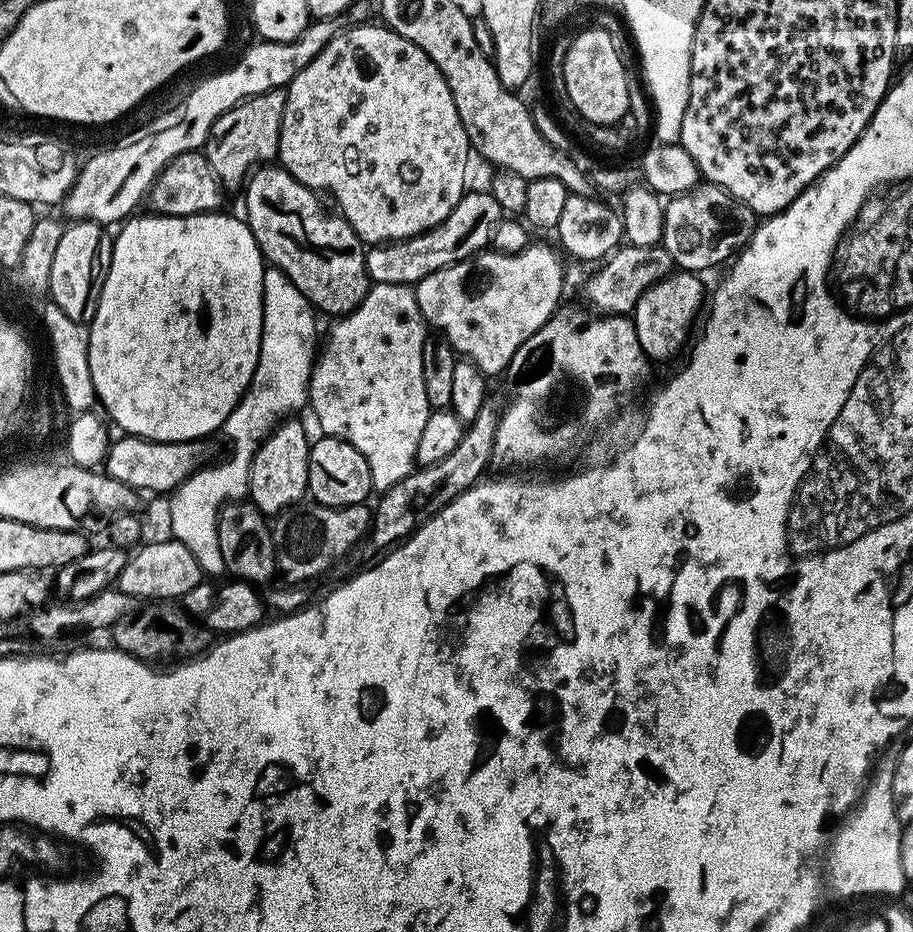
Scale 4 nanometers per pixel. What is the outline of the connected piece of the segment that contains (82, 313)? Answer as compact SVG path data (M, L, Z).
M92 220L69 223L62 234L62 242L58 242L54 262L50 262L48 292L51 303L57 304L66 318L74 318L74 322L79 324L91 324L98 310L98 298L102 294L112 257L113 237L110 232L108 236L108 232L105 225L95 224Z

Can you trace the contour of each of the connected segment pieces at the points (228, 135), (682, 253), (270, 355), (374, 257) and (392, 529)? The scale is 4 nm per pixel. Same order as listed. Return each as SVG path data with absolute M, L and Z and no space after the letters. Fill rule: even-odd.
M272 88L261 96L250 96L235 104L212 124L206 145L206 155L212 173L225 189L243 185L257 166L267 165L277 159L280 150L282 114L286 106L287 91Z
M701 182L690 190L679 192L663 205L664 237L662 246L670 254L675 267L683 270L688 264L705 264L709 270L716 264L731 261L754 234L758 217L738 198L717 184Z
M274 267L265 271L260 357L244 396L236 403L222 429L223 435L232 439L232 453L221 464L197 468L186 482L179 484L171 493L172 505L168 508L171 535L182 542L190 554L194 554L200 563L201 573L209 577L220 578L225 575L216 524L220 521L220 509L225 504L243 501L248 496L254 449L281 423L282 418L296 414L300 407L303 409L308 403L308 383L318 356L315 315L317 313L308 299L300 293L298 286L294 286L294 282L290 282L290 278L286 278L284 272Z
M465 191L458 206L454 206L454 210L450 210L450 214L446 214L446 218L442 218L438 226L405 240L389 240L371 245L366 252L368 279L372 284L414 286L422 278L434 274L434 270L454 266L458 262L469 260L477 252L485 251L491 245L492 235L501 219L500 207L498 202L494 202L491 191Z
M492 400L485 401L475 415L474 422L464 432L458 446L439 462L423 465L410 475L395 483L390 490L381 493L380 499L372 510L372 522L369 531L361 537L361 541L342 558L333 561L329 567L329 577L343 582L356 575L361 567L371 565L386 549L393 547L403 539L407 539L426 520L429 515L441 506L452 501L458 493L472 487L483 477L488 462L493 459L493 442L496 437L499 407Z

